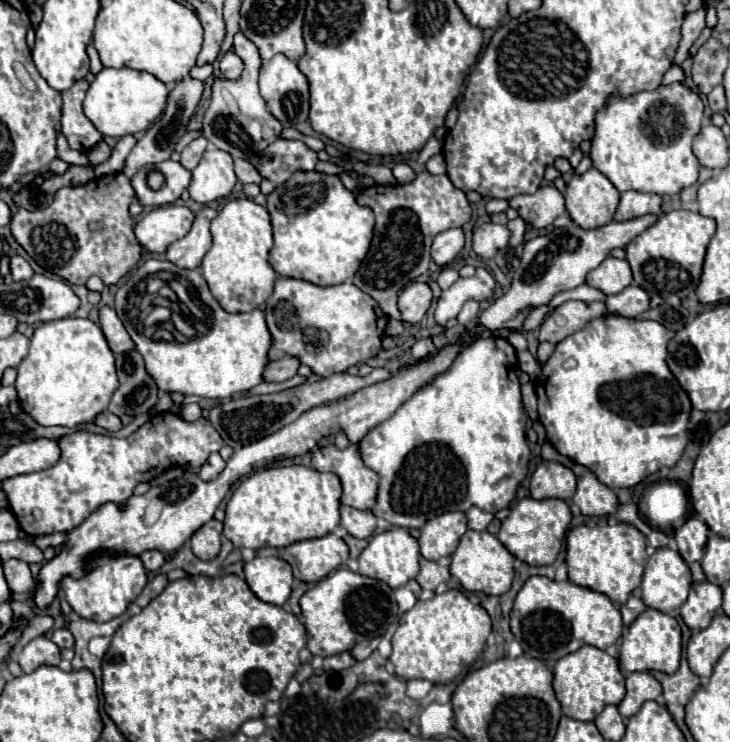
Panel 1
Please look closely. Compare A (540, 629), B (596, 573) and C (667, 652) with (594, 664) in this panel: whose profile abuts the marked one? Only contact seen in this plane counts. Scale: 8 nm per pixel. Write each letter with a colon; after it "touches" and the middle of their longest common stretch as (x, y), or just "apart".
A: touches (580, 647)
B: apart
C: touches (618, 666)

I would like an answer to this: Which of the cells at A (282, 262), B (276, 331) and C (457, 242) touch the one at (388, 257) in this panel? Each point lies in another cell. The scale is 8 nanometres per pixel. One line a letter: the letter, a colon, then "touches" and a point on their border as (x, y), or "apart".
A: touches (372, 233)
B: touches (370, 297)
C: touches (434, 238)

